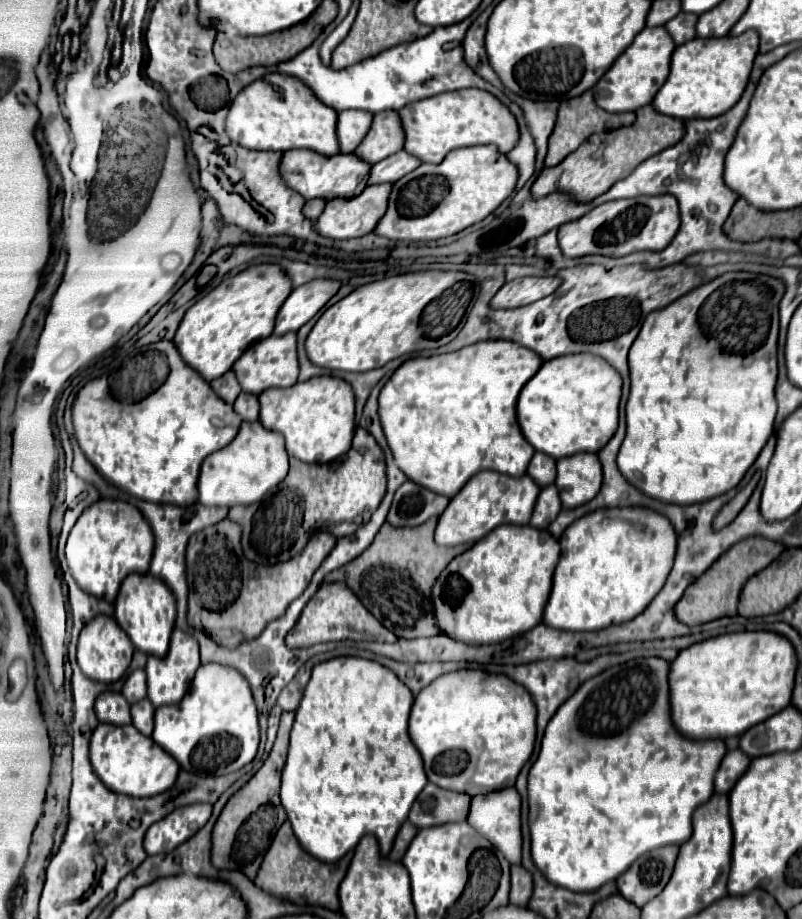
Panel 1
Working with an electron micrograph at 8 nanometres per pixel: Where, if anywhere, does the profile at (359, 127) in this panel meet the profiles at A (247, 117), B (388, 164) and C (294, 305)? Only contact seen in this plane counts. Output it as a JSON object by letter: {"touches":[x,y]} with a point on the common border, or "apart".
{"A":{"touches":[336,133]},"B":"apart","C":"apart"}

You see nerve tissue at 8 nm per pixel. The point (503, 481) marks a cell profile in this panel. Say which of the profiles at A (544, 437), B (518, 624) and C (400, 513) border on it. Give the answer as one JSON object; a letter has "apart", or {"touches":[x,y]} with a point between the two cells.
{"A":"apart","B":{"touches":[496,527]},"C":{"touches":[445,507]}}

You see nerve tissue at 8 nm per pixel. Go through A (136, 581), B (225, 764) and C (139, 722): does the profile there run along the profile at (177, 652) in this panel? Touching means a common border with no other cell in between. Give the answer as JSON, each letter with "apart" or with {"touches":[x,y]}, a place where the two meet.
{"A":{"touches":[167,649]},"B":{"touches":[184,694]},"C":{"touches":[151,702]}}

